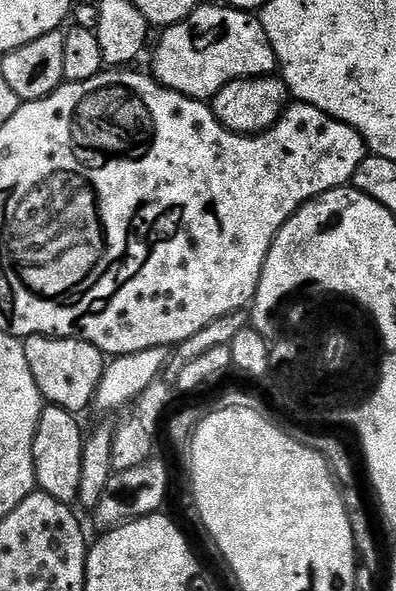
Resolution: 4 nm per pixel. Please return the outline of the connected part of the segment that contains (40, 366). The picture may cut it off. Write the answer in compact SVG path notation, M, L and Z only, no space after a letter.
M25 336L22 343L26 350L26 363L30 366L30 374L34 374L34 382L40 395L49 405L80 414L87 404L91 405L95 401L106 363L106 357L98 350L98 346L74 336Z

